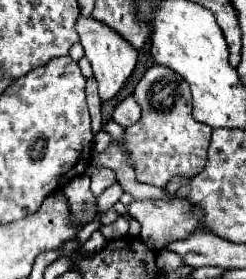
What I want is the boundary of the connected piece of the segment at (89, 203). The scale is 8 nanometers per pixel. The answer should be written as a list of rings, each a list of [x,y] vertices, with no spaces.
[[[80,175],[80,177],[72,179],[62,191],[70,203],[70,215],[74,215],[74,223],[82,223],[82,227],[84,227],[84,225],[92,223],[96,217],[102,223],[112,223],[118,219],[116,209],[100,211],[100,207],[96,205],[96,197],[90,191],[88,175]]]

